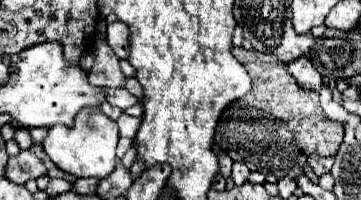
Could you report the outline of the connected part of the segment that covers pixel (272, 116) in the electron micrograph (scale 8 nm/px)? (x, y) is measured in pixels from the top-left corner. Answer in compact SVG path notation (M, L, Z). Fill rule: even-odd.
M235 46L231 52L249 72L253 86L249 94L231 102L221 112L215 142L223 152L227 152L231 160L241 160L249 170L263 174L273 172L277 178L297 178L311 154L335 156L343 140L343 124L325 118L319 94L303 90L287 72L287 66L269 54Z

